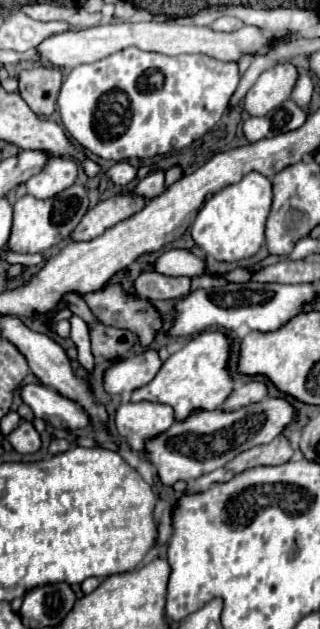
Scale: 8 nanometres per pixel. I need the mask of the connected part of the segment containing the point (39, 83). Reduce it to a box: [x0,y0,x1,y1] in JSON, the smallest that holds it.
[18,67,62,115]

